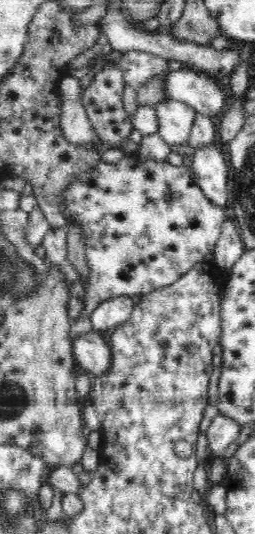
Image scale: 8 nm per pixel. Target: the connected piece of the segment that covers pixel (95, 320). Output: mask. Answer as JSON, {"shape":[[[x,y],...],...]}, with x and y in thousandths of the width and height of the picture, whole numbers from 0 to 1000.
{"shape":[[[502,554],[451,556],[392,567],[353,594],[361,618],[388,624],[494,605],[494,599],[514,596],[525,577],[525,562]]]}

